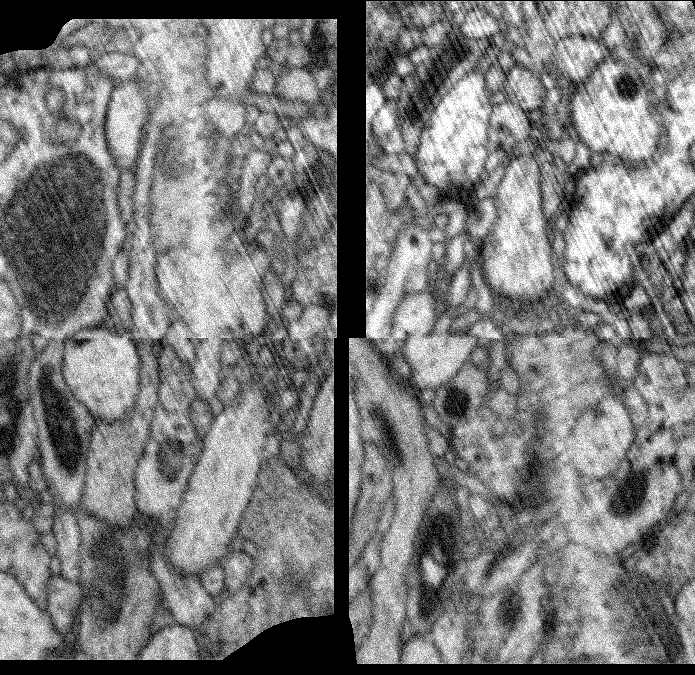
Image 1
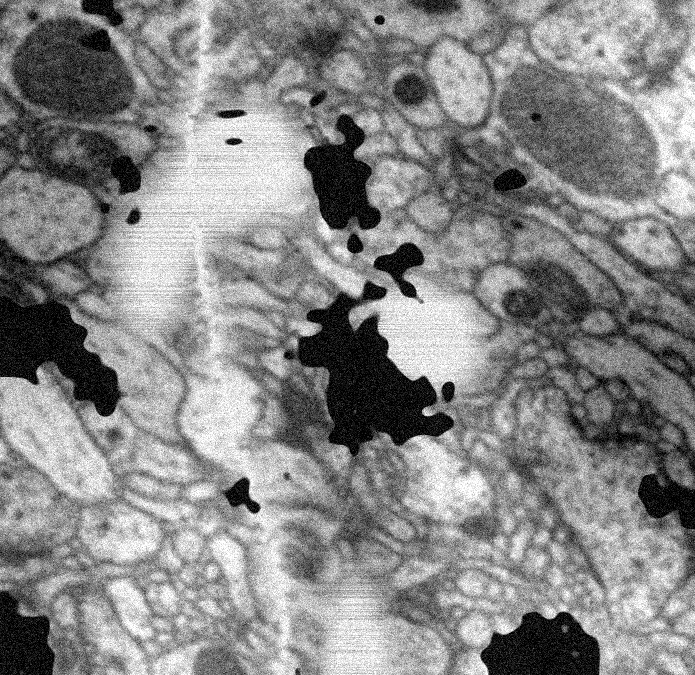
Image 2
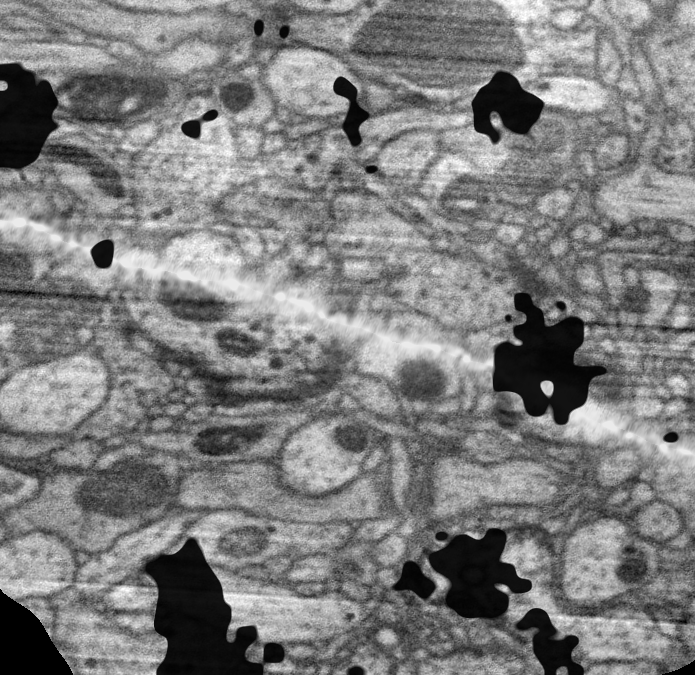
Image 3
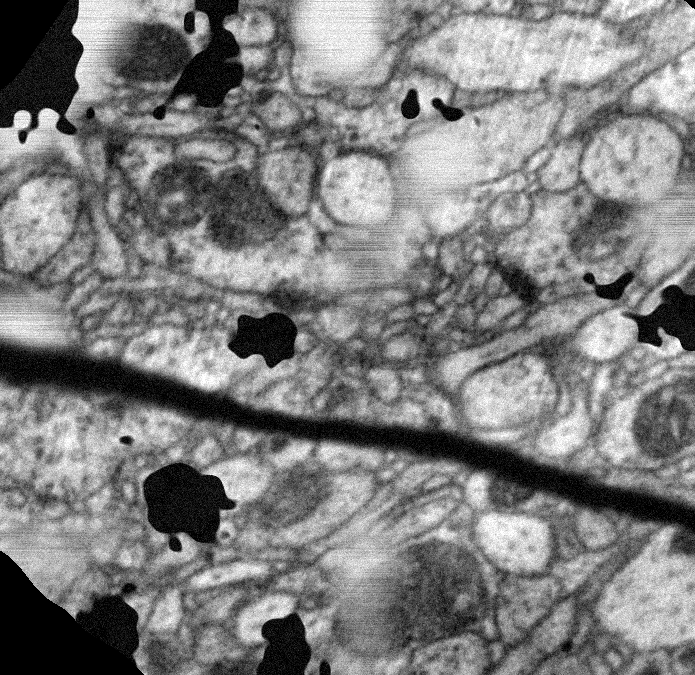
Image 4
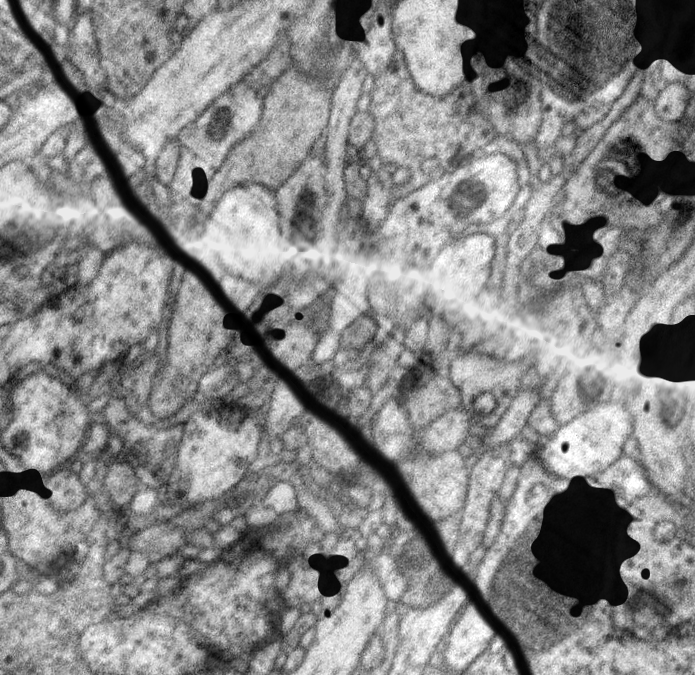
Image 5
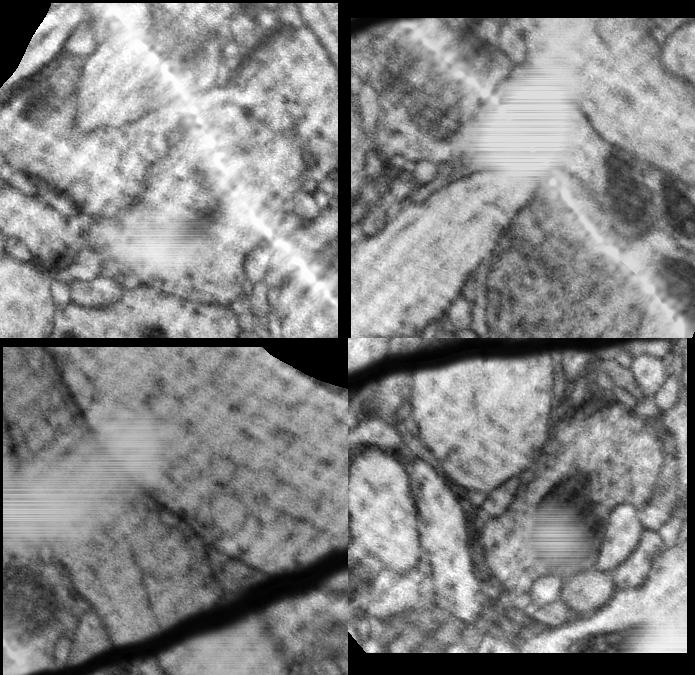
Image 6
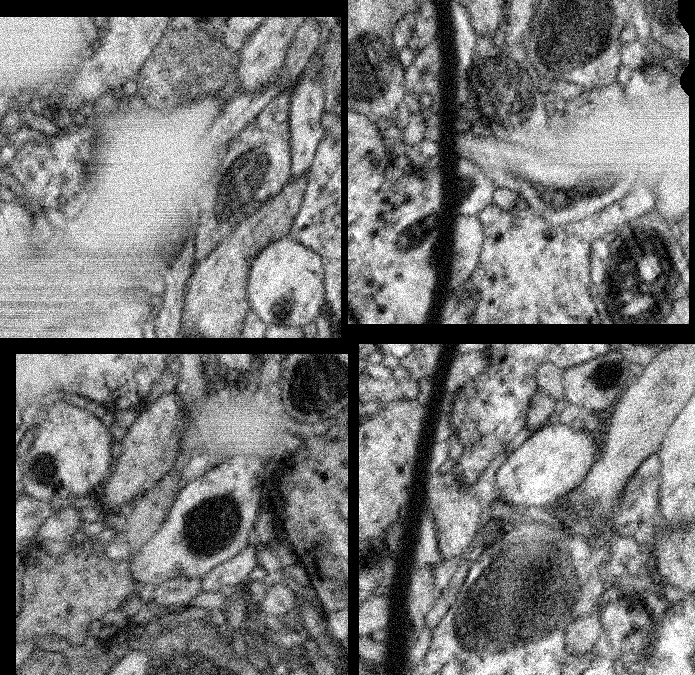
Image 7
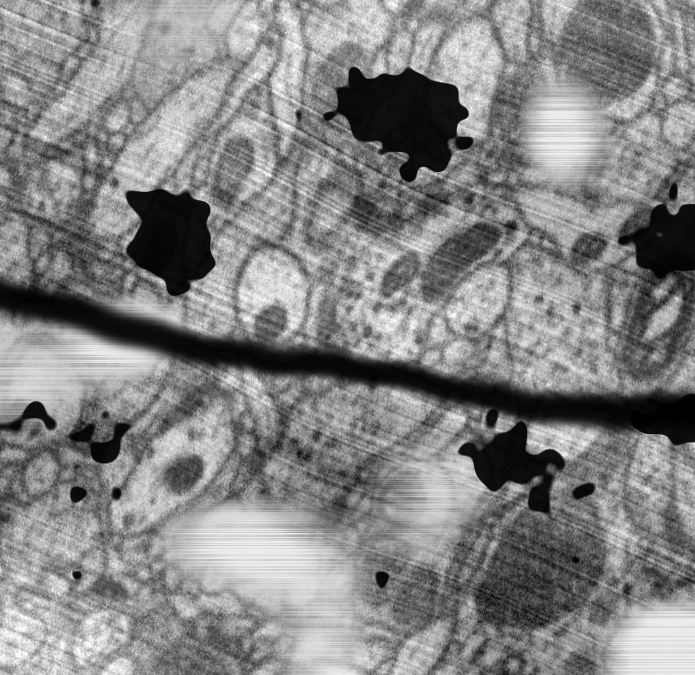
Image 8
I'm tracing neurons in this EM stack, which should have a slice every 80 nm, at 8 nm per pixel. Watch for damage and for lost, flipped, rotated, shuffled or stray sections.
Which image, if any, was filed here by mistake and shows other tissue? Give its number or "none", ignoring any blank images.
6

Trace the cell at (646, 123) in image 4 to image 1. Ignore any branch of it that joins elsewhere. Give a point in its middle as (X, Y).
(11, 639)

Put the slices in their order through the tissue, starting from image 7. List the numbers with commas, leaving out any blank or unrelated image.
7, 8, 3, 1, 5, 2, 4

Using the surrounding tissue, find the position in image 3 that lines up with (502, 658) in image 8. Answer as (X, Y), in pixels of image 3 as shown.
(549, 26)

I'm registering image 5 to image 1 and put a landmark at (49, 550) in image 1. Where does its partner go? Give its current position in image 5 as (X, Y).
(369, 97)

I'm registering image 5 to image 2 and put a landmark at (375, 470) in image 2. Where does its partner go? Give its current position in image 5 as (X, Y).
(227, 373)

